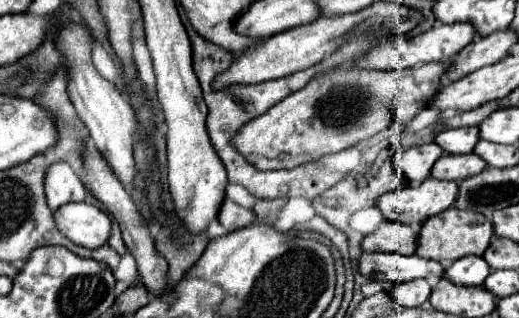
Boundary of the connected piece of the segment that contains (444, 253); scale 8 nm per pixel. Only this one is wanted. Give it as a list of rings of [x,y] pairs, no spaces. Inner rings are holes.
[[[450,207],[438,215],[428,217],[422,223],[422,227],[418,231],[414,253],[418,257],[424,257],[424,259],[440,261],[444,267],[448,267],[452,261],[456,261],[460,257],[482,255],[484,249],[490,245],[490,237],[492,237],[492,223],[484,215]]]

